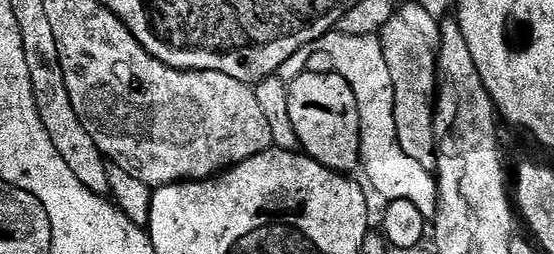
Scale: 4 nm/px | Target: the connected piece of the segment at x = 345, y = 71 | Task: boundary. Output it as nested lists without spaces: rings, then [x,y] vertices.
[[[331,30],[315,47],[328,52],[334,61],[334,72],[351,85],[359,109],[360,121],[360,166],[372,187],[388,202],[408,200],[431,221],[437,212],[437,180],[433,171],[419,165],[403,153],[399,137],[395,133],[395,85],[391,85],[391,69],[387,69],[387,57],[383,57],[383,45],[377,35],[351,37],[339,30]]]

